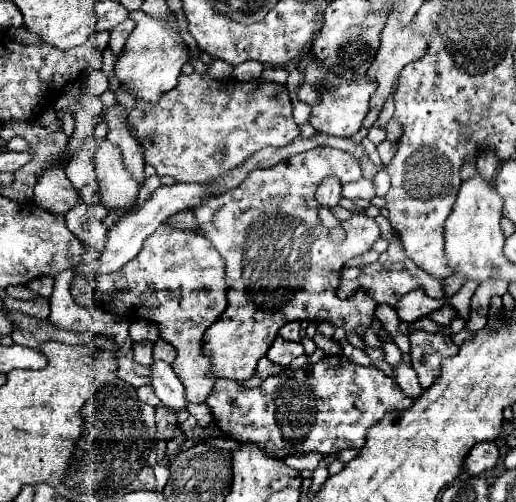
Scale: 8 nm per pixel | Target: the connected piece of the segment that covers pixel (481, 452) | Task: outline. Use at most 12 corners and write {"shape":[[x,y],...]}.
{"shape":[[480,442],[466,456],[464,470],[482,474],[500,458],[494,442]]}

